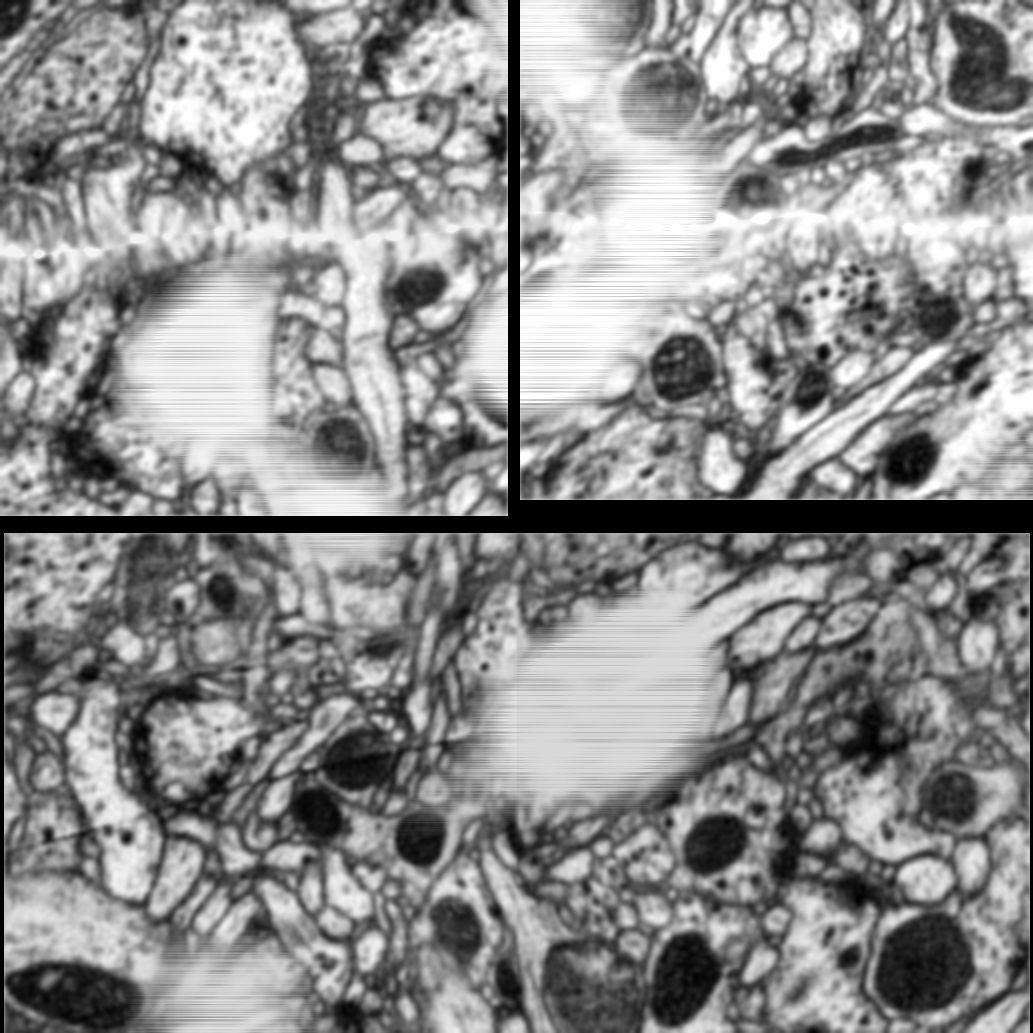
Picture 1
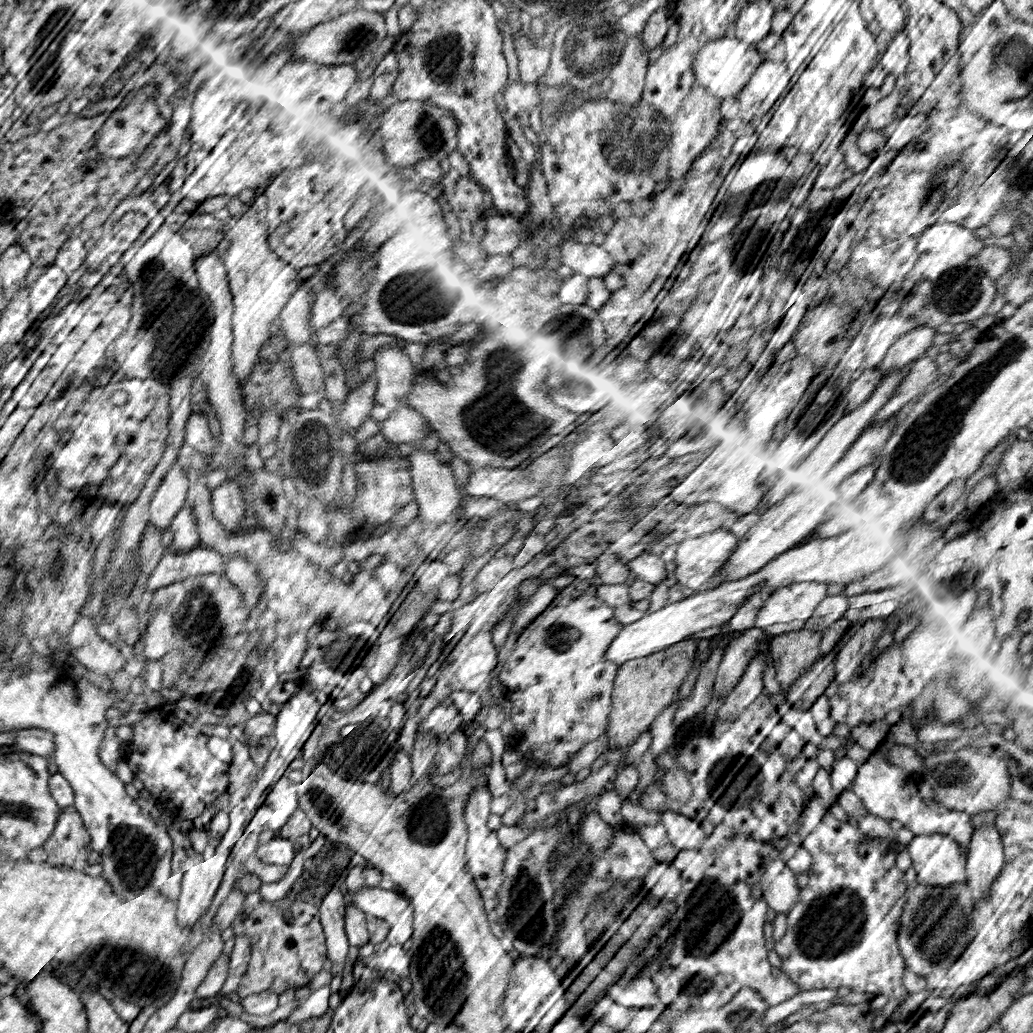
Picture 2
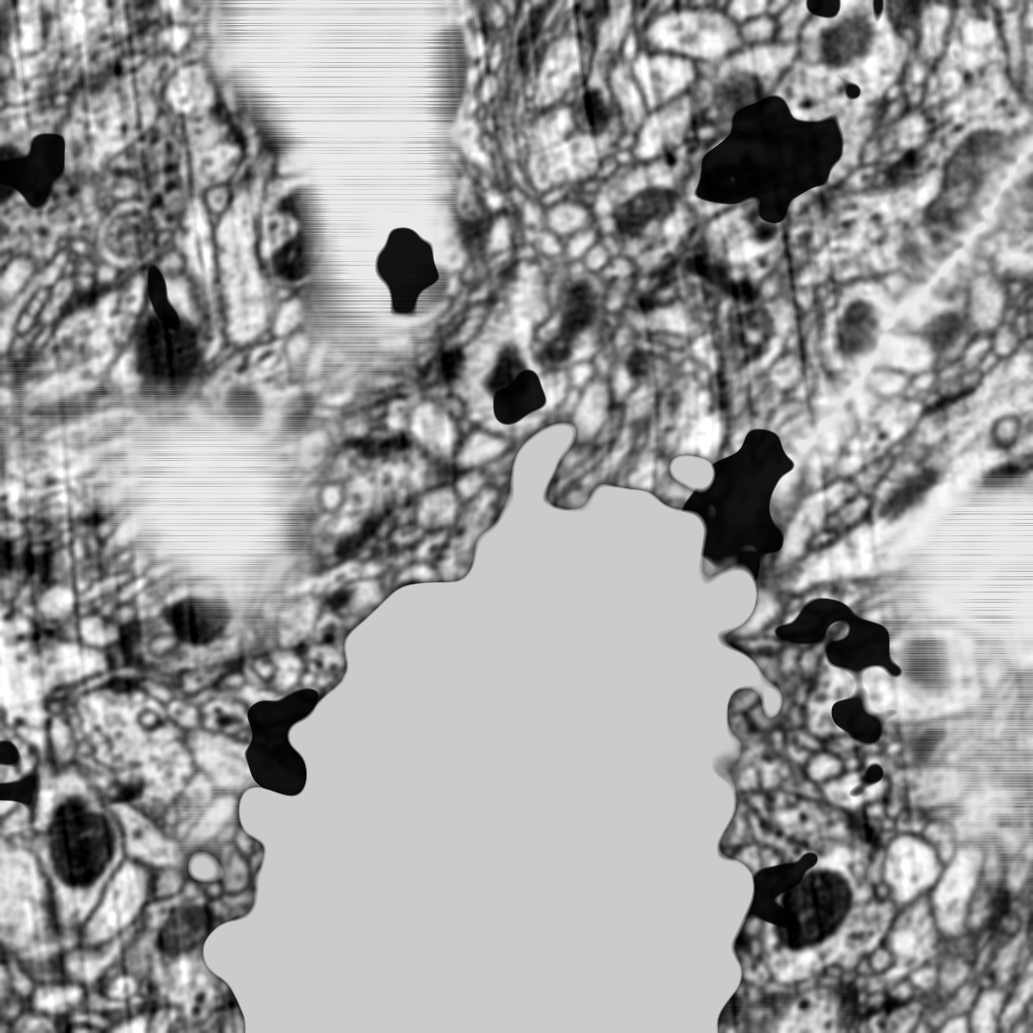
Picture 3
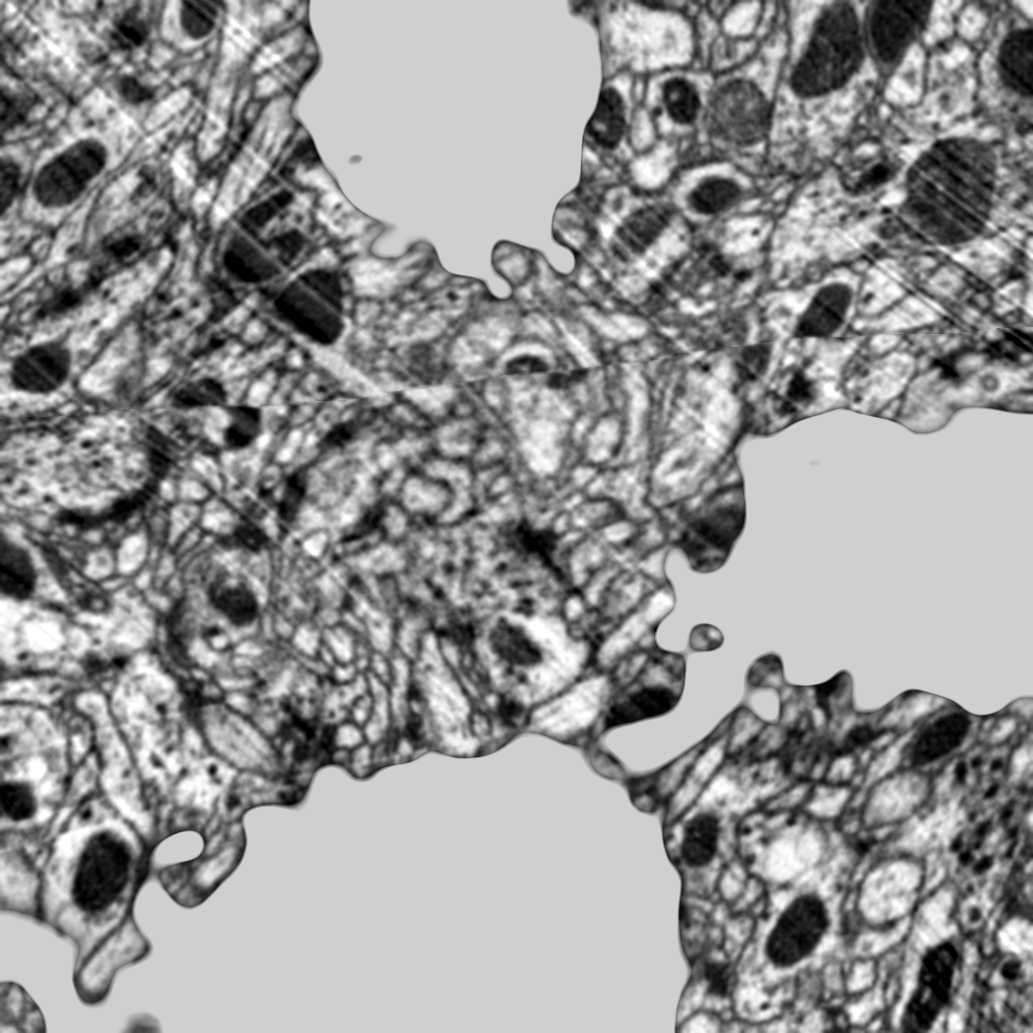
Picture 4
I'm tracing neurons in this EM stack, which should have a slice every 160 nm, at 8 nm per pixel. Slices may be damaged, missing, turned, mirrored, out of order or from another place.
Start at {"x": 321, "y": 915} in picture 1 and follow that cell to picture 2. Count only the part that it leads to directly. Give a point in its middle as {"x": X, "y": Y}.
{"x": 355, "y": 920}

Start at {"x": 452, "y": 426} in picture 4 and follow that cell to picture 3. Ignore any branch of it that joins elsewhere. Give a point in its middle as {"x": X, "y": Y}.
{"x": 479, "y": 449}

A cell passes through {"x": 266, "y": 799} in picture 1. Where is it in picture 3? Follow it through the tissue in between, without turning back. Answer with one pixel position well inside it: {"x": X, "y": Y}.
{"x": 214, "y": 819}

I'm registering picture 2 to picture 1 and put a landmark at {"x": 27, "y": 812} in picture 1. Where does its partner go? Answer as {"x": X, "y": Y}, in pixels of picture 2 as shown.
{"x": 41, "y": 825}

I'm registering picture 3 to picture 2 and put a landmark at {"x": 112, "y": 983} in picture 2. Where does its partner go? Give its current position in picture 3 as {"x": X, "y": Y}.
{"x": 23, "y": 977}

